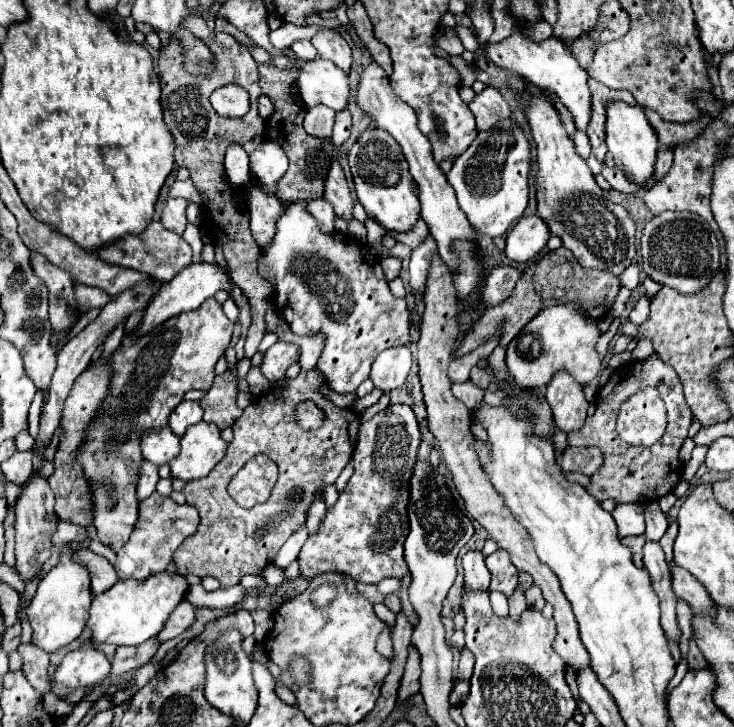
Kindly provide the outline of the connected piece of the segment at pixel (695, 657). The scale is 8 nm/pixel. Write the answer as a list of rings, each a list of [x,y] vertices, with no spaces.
[[[693,640],[689,642],[687,662],[689,662],[689,668],[695,668],[695,670],[699,670],[699,668],[707,668],[707,666],[709,666],[709,664],[707,664],[707,660],[703,658],[703,654],[699,652],[699,648],[697,648],[697,644],[695,644]]]

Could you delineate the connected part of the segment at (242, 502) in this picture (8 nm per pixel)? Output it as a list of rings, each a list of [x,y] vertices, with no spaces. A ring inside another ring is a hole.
[[[253,456],[229,482],[229,496],[243,508],[266,502],[278,479],[278,468],[268,456]]]

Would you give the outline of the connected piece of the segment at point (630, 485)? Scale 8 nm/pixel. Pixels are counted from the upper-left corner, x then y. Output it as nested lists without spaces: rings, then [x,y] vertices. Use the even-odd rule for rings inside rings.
[[[657,354],[641,362],[635,360],[615,370],[609,382],[603,388],[599,388],[595,406],[597,410],[593,416],[587,416],[585,426],[579,428],[579,432],[567,434],[569,446],[595,446],[603,454],[601,468],[589,476],[591,484],[587,486],[587,492],[599,502],[605,498],[611,498],[617,504],[619,502],[651,502],[655,498],[669,494],[683,474],[683,462],[679,460],[679,448],[683,440],[687,438],[687,430],[691,426],[691,410],[685,404],[683,384],[679,376],[675,374],[675,370],[667,366]],[[647,386],[661,392],[661,398],[667,408],[667,428],[661,440],[653,444],[651,448],[631,448],[631,444],[623,444],[623,440],[619,440],[619,434],[615,430],[619,404],[623,404],[623,400],[627,400],[631,394]]]

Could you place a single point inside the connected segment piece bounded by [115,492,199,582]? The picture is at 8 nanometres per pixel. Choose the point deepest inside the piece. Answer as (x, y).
(162, 525)

